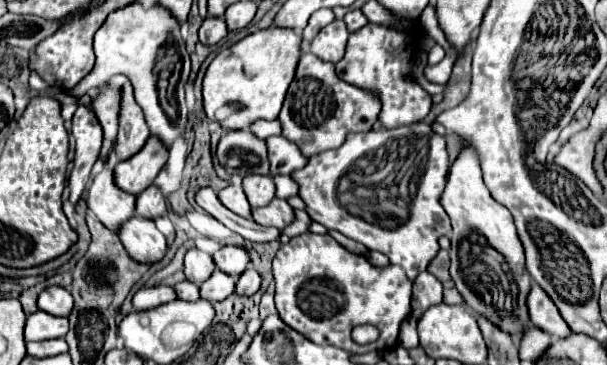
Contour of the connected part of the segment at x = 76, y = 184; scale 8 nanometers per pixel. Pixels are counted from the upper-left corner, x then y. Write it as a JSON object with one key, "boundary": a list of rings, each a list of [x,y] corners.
{"boundary":[[[89,106],[77,108],[77,112],[73,116],[73,138],[77,142],[77,148],[75,148],[73,172],[69,178],[69,188],[71,188],[69,198],[75,204],[87,186],[93,164],[101,156],[103,132],[101,132],[101,124],[99,124],[95,112]]]}

